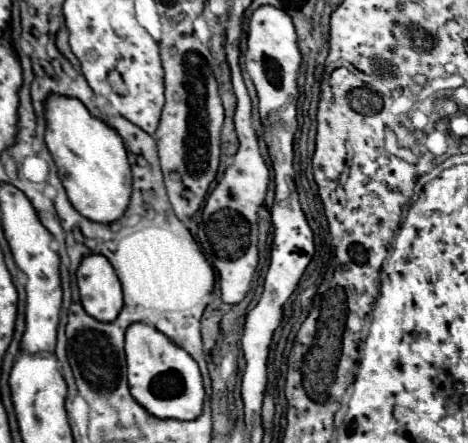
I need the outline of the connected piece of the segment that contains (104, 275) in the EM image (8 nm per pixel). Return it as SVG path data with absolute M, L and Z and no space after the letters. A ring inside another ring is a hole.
M103 254L83 256L77 268L77 286L81 304L93 318L111 322L123 308L123 294L119 278L111 262Z

